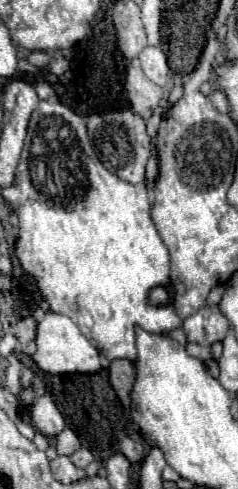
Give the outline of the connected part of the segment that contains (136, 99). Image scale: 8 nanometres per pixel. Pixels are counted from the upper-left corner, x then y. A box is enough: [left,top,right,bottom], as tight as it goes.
[126,66,164,120]

